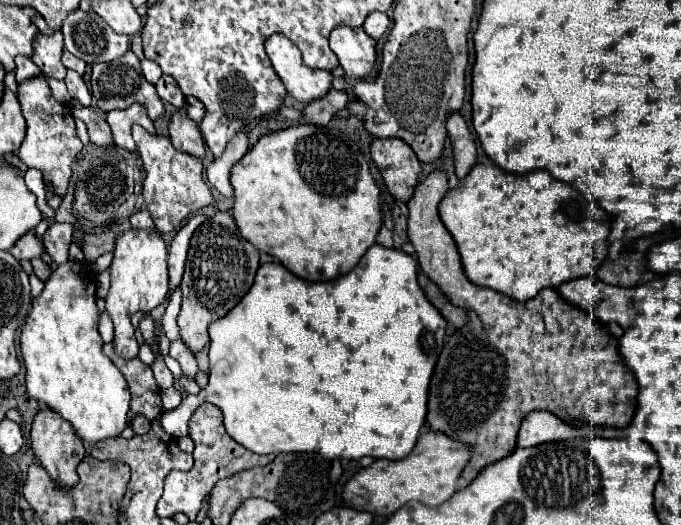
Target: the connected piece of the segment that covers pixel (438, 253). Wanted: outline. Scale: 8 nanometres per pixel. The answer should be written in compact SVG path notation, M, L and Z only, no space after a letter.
M434 169L424 181L414 187L414 195L408 201L408 237L416 247L422 271L432 281L436 281L436 285L440 285L440 289L450 297L454 305L474 311L482 323L482 329L470 329L468 325L468 329L460 328L446 339L444 349L438 357L436 375L432 377L428 399L426 421L430 423L430 427L434 431L448 433L448 437L456 437L458 441L464 439L466 443L474 445L474 457L464 469L462 477L466 481L474 481L484 467L508 457L514 451L514 439L518 435L522 419L538 409L554 413L572 427L628 427L636 411L638 385L632 371L624 365L618 353L618 343L612 343L608 331L602 331L602 327L588 311L572 305L552 287L544 289L544 293L538 293L534 299L516 301L494 289L474 285L464 273L454 237L438 217L438 205L444 199L446 191L448 177L444 169Z

